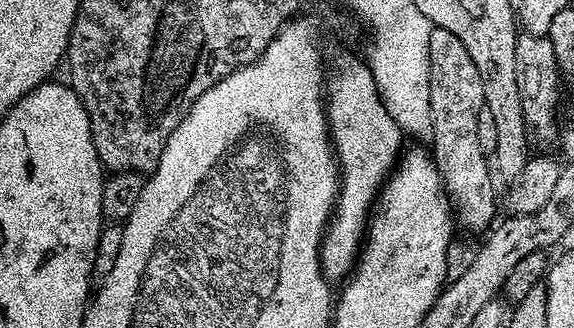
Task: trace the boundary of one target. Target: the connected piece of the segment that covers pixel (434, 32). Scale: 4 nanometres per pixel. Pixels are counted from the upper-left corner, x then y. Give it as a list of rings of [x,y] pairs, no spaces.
[[[432,28],[429,32],[429,150],[435,159],[444,191],[453,207],[453,218],[467,230],[483,230],[496,221],[495,194],[491,191],[492,167],[476,137],[477,112],[483,105],[481,77],[462,41],[453,33]]]

